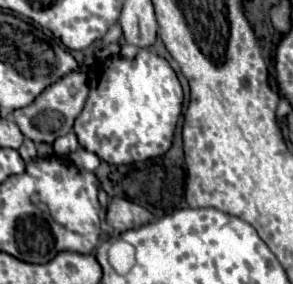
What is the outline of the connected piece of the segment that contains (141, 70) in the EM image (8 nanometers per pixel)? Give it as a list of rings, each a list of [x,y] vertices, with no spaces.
[[[140,48],[132,60],[122,56],[112,56],[110,68],[106,64],[100,74],[92,68],[88,70],[88,82],[90,82],[90,96],[80,116],[74,122],[74,132],[82,148],[94,152],[98,158],[106,160],[108,164],[132,164],[132,162],[156,158],[172,146],[174,128],[182,108],[182,86],[166,58],[154,54],[148,48]]]

